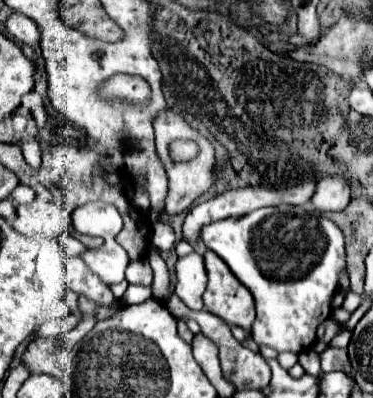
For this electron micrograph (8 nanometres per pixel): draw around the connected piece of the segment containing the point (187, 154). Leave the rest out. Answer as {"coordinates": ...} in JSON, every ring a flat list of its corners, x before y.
{"coordinates":[[175,139,169,143,169,155,173,161,191,161,199,155,199,145,195,141]]}

